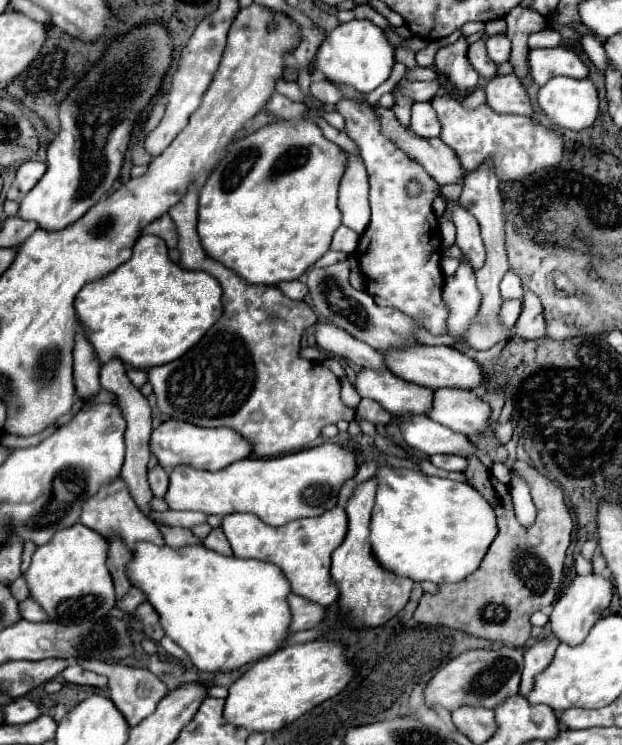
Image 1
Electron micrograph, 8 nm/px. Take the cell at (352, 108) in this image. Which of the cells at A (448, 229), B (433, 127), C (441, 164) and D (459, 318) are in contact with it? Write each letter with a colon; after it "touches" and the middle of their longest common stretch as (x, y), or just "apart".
A: touches (439, 232)
B: apart
C: touches (401, 149)
D: touches (444, 305)

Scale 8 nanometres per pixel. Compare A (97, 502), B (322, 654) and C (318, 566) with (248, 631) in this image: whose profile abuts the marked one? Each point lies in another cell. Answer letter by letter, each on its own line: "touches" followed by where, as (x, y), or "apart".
A: touches (149, 542)
B: touches (266, 655)
C: touches (270, 563)

